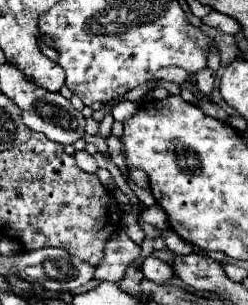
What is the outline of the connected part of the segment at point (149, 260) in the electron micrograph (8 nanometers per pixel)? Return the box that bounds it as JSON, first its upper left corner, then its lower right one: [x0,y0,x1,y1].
[141,256,173,284]

